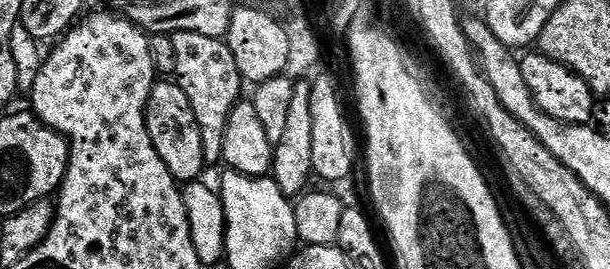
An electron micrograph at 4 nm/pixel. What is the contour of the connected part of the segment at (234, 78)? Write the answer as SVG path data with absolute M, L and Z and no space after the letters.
M194 32L172 33L177 71L175 82L187 94L191 110L195 110L195 122L199 122L199 134L203 134L203 154L206 165L220 165L223 154L223 134L227 130L227 118L242 99L243 81L239 66L235 66L235 54L231 54L224 39L207 38L207 34Z

